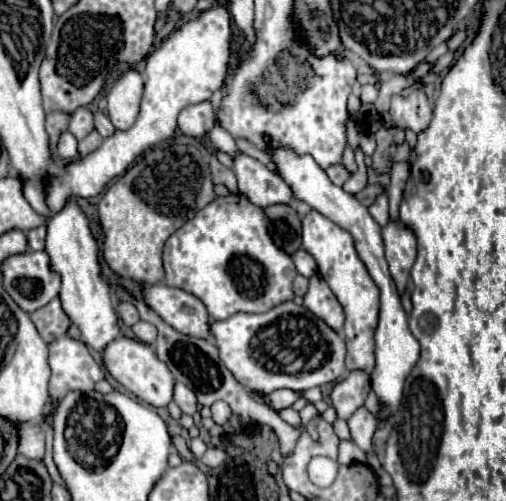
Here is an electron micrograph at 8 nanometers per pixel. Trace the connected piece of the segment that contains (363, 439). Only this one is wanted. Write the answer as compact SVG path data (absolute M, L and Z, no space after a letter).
M360 406L348 420L348 426L350 426L352 442L358 444L364 452L370 452L372 436L376 432L376 418L370 414L370 410L366 410L366 406Z

